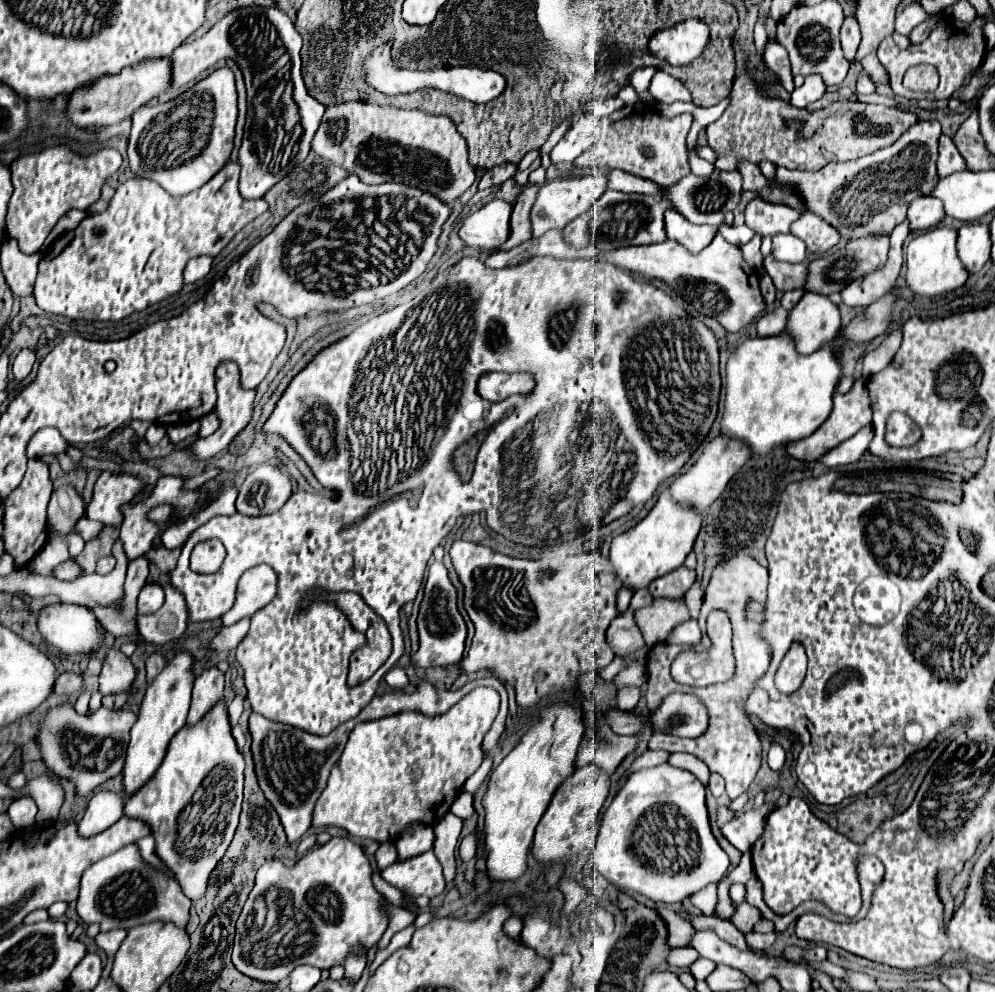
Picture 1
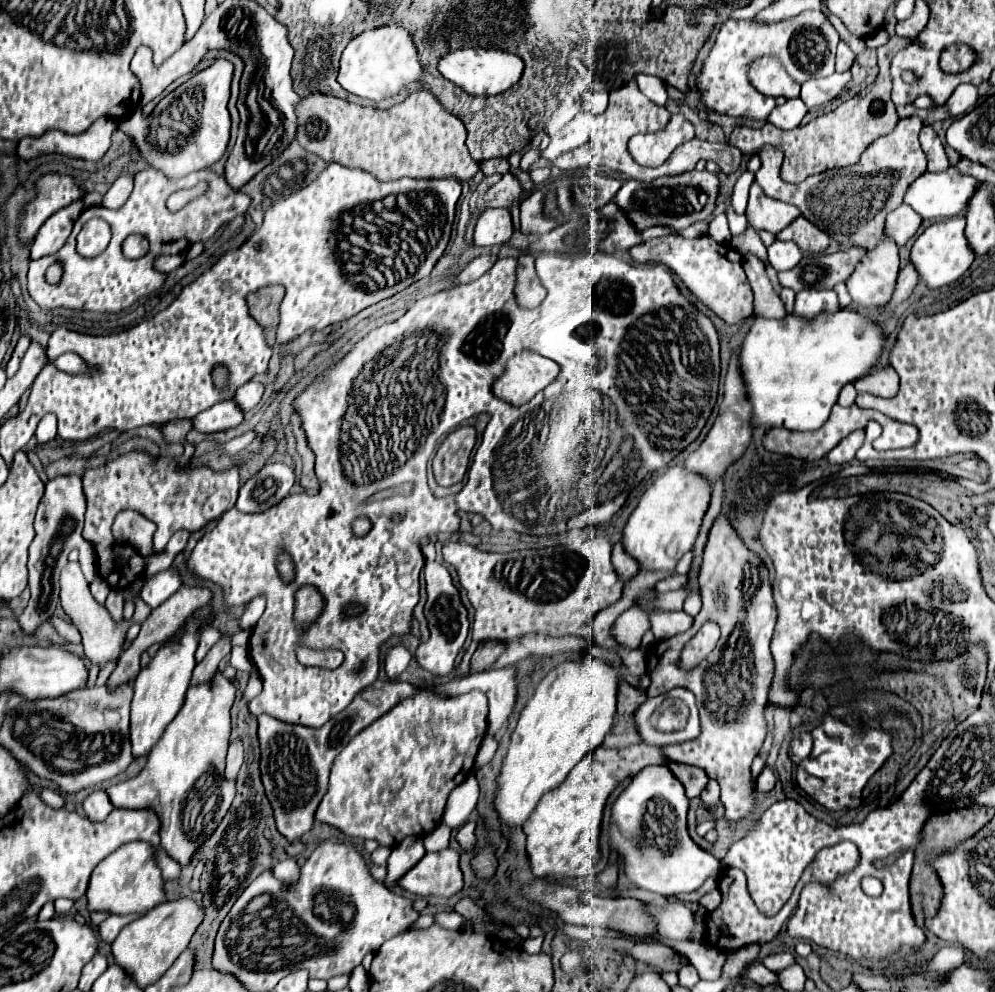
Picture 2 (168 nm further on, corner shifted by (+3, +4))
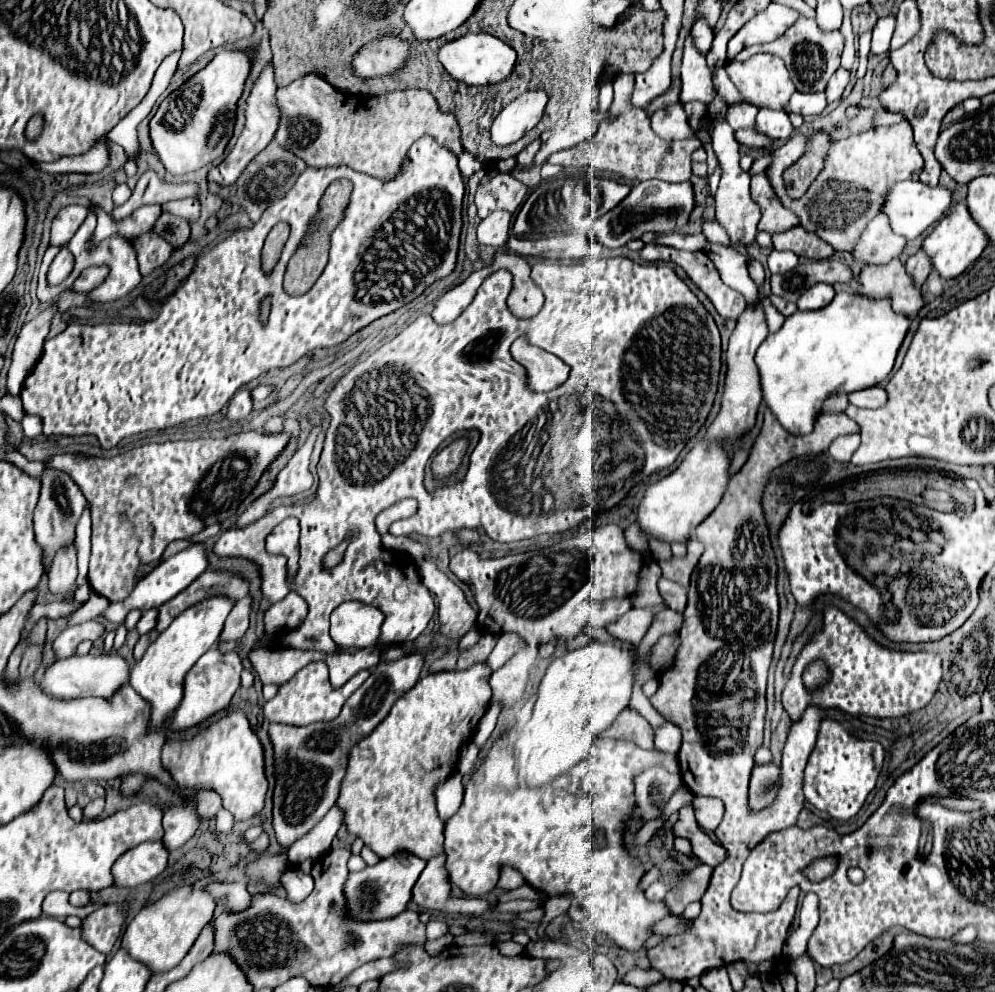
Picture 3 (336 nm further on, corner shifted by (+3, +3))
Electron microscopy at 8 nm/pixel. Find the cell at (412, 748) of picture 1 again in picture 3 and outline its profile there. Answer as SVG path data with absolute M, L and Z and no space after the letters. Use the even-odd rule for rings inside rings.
M475 664L461 672L451 670L425 674L393 704L393 710L377 726L377 730L373 730L373 734L363 738L349 752L337 806L341 806L341 812L345 812L347 832L361 838L365 846L369 846L379 858L389 858L399 850L407 850L419 858L429 860L443 852L443 822L437 816L435 792L437 786L441 786L441 782L445 782L445 778L449 778L453 772L453 750L457 766L461 748L473 740L479 720L489 706L489 676L491 670L487 664Z

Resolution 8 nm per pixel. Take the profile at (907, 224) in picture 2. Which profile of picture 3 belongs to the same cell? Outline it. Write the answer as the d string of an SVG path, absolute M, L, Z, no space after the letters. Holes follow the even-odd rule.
M877 214L877 218L873 218L867 224L863 236L853 248L853 254L857 260L865 264L885 264L891 258L897 258L903 252L905 244L907 244L905 238L889 230L889 218Z

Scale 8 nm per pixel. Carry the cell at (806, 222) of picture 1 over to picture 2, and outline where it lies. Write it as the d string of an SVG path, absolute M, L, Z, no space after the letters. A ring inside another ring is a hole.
M797 217L789 227L775 235L779 241L793 241L803 253L823 253L829 245L829 235L809 223L805 217Z

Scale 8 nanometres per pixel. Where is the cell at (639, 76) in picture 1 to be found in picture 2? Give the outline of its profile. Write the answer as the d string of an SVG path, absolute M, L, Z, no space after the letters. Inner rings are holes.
M637 75L637 83L641 93L653 101L655 105L665 105L667 103L667 85L653 75Z

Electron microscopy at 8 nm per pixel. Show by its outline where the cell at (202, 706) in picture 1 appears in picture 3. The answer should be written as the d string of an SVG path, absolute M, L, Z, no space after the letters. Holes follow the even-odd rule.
M245 596L239 602L235 602L231 614L225 620L223 632L219 636L219 642L229 642L229 640L239 640L247 626L249 626L249 610L251 610L251 598Z

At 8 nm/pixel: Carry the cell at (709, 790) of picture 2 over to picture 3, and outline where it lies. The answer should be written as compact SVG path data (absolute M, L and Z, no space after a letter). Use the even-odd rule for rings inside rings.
M695 796L695 818L703 830L715 830L725 814L725 806L719 798L701 798Z

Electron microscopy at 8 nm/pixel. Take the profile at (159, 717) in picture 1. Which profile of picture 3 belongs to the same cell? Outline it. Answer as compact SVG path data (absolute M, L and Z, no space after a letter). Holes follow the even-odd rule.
M207 598L187 608L171 622L171 626L165 632L159 634L159 638L147 648L145 656L135 664L129 682L135 688L135 692L151 706L149 730L161 730L165 720L177 710L183 698L185 674L199 660L199 656L203 656L217 642L223 630L223 622L229 616L231 608L233 602L229 598Z

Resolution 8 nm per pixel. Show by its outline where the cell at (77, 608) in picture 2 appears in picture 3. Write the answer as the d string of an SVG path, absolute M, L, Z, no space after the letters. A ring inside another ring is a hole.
M69 544L67 548L59 550L49 572L49 590L51 594L69 594L75 592L75 582L77 582L77 556L75 556L75 548L73 544Z

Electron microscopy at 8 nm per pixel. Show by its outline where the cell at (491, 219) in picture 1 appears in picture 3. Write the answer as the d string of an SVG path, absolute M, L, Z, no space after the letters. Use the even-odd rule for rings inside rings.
M503 210L491 212L477 226L477 240L479 240L479 244L503 248L505 242L509 240L509 226L511 226L511 214L509 212L503 212Z

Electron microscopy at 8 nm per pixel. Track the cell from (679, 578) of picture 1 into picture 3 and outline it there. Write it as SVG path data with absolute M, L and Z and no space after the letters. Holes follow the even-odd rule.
M661 578L659 580L659 592L661 596L665 598L665 604L671 608L671 610L685 610L685 604L687 604L687 590L681 588L677 582L671 582L667 578Z

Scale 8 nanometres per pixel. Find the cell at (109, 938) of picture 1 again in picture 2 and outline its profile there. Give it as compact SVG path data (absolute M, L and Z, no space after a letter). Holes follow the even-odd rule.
M131 913L131 915L111 915L109 919L105 919L105 921L99 925L99 935L101 935L101 939L107 941L107 943L113 943L115 937L119 935L119 931L121 931L127 923L135 921L137 917L139 917L139 913Z

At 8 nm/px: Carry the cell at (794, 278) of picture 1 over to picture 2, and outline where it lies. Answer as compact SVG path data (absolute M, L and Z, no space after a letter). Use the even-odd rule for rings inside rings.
M747 225L747 229L745 229L741 235L737 235L737 237L731 239L731 247L733 247L737 253L741 253L741 255L753 253L753 255L757 255L763 263L767 263L767 249L765 249L765 245L761 243L757 231L755 231L751 225Z

